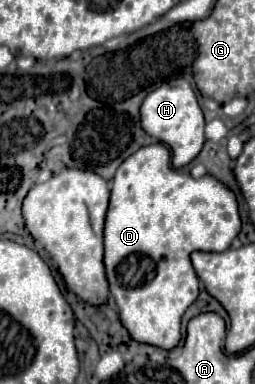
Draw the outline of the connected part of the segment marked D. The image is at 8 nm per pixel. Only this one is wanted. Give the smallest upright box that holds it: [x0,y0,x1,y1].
[103,143,238,351]

